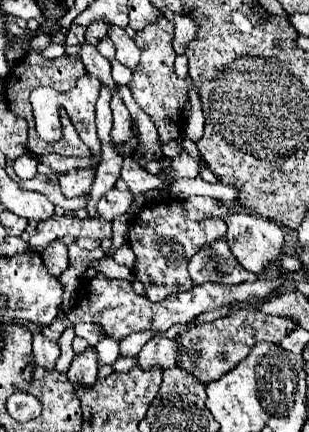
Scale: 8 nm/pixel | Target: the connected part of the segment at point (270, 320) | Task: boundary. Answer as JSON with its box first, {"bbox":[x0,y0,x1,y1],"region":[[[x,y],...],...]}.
{"bbox":[177,305,293,385],"region":[[[253,305],[249,307],[235,307],[227,317],[215,319],[211,323],[199,323],[191,325],[185,333],[179,335],[177,345],[177,367],[189,371],[193,377],[197,377],[203,385],[221,379],[225,373],[229,373],[241,359],[249,355],[255,343],[267,341],[267,343],[279,343],[287,333],[291,333],[293,321],[273,315],[263,315]]]}

